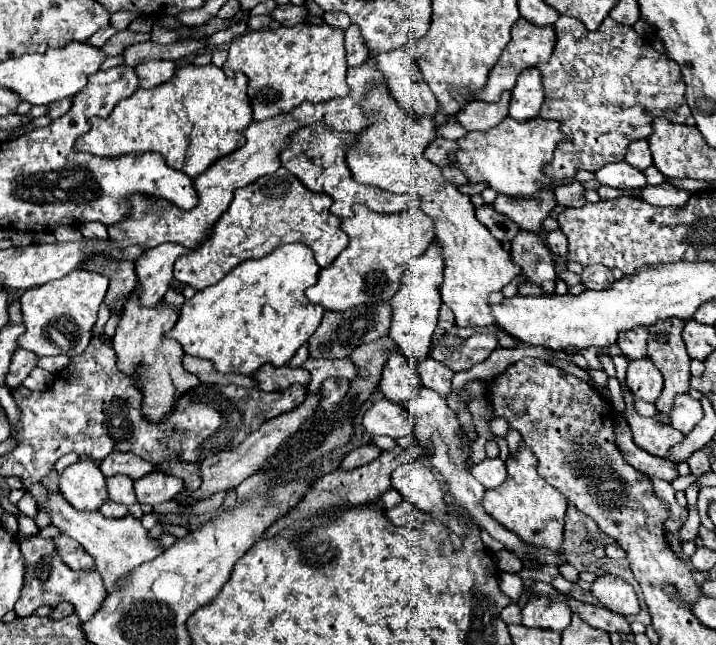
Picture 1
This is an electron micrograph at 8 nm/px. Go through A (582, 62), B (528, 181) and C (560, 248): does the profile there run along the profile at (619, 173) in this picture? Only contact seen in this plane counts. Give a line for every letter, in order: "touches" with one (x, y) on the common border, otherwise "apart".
A: touches (606, 164)
B: apart
C: apart

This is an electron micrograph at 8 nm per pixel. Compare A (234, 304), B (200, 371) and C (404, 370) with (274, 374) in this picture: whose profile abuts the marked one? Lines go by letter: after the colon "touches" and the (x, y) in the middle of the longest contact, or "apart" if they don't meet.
A: touches (269, 364)
B: touches (255, 380)
C: apart

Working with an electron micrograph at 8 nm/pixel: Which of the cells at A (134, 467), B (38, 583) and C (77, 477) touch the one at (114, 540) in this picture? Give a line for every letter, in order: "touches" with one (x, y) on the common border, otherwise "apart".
A: apart
B: touches (102, 579)
C: touches (73, 506)

